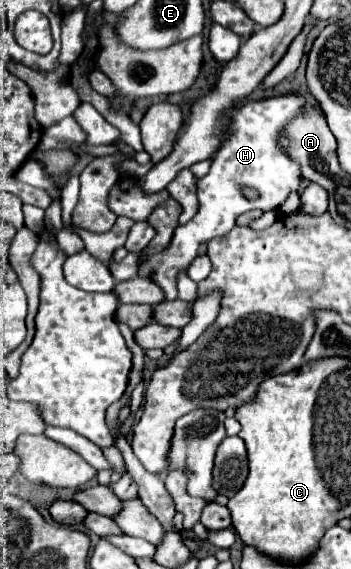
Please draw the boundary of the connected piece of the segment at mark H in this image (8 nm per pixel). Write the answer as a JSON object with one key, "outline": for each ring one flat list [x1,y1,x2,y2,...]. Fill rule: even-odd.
{"outline":[[308,92,282,94,282,96,262,98,262,100,248,100,240,106,224,112,224,118,228,122,226,132,224,132,226,140,210,156,210,160,212,160,210,172,198,180,198,200,200,200,198,214,186,226,176,228,168,250,152,256,140,268,140,276,154,280,164,290,166,300,178,298,176,276,184,268,188,268,188,264,194,260,196,250,202,242,208,242,216,236,228,234,234,228,236,216,240,216,248,210,254,210,254,208,260,208,266,212,278,210,286,202,290,192,300,190,302,174,300,174,298,162,292,160,286,154,286,150,278,144,278,136,286,128,286,124,306,108,312,108,314,112,324,114,322,108,318,108,318,100,314,100],[242,186,258,188,260,198,246,200,240,192]]}

